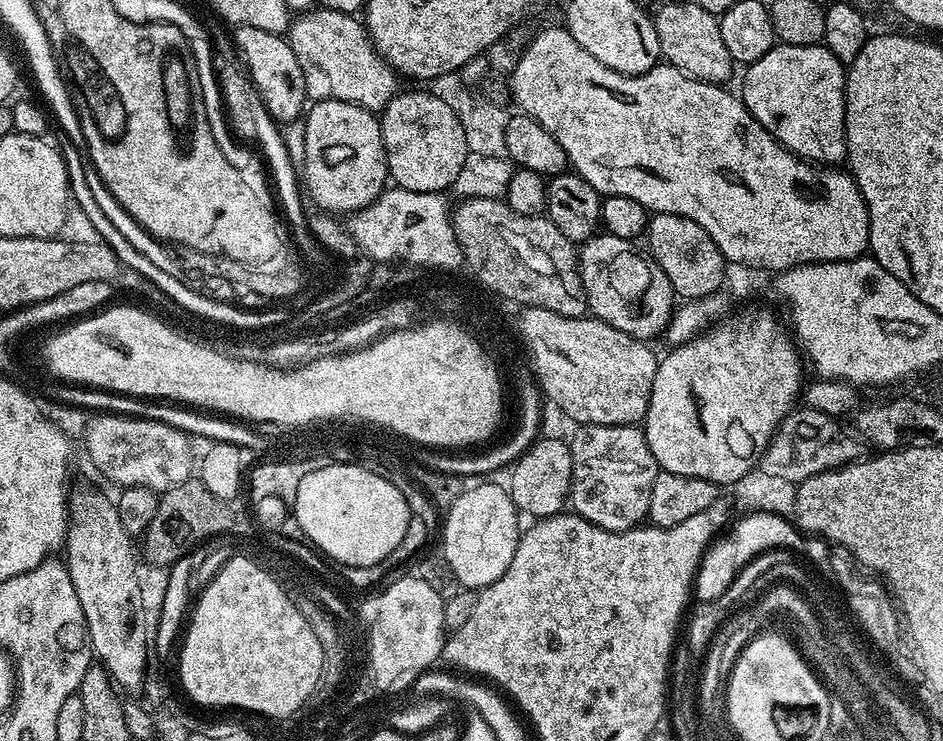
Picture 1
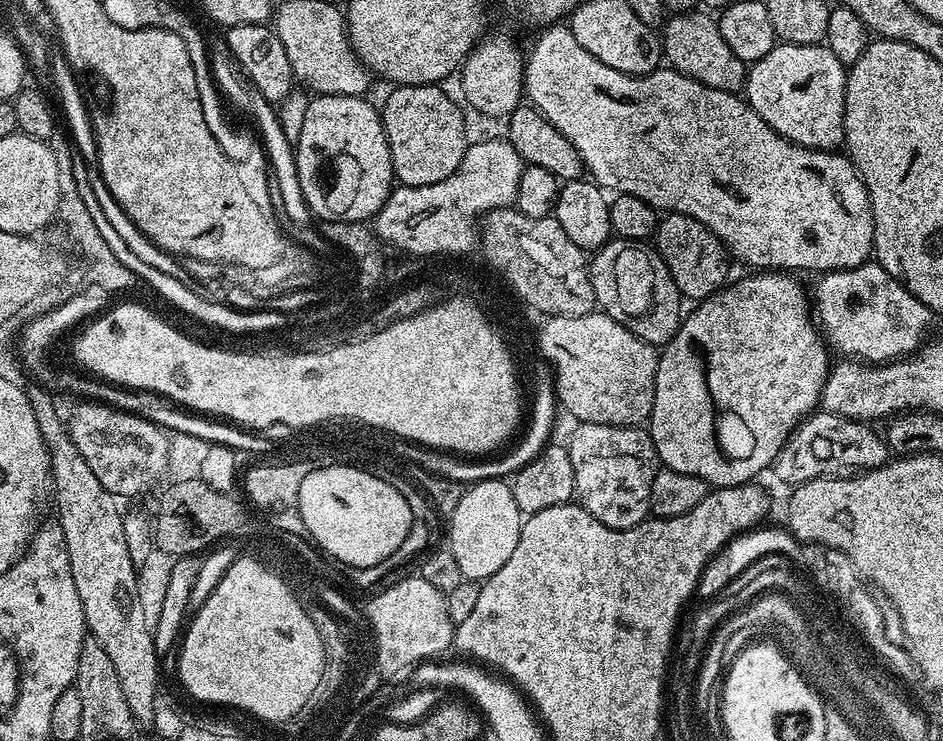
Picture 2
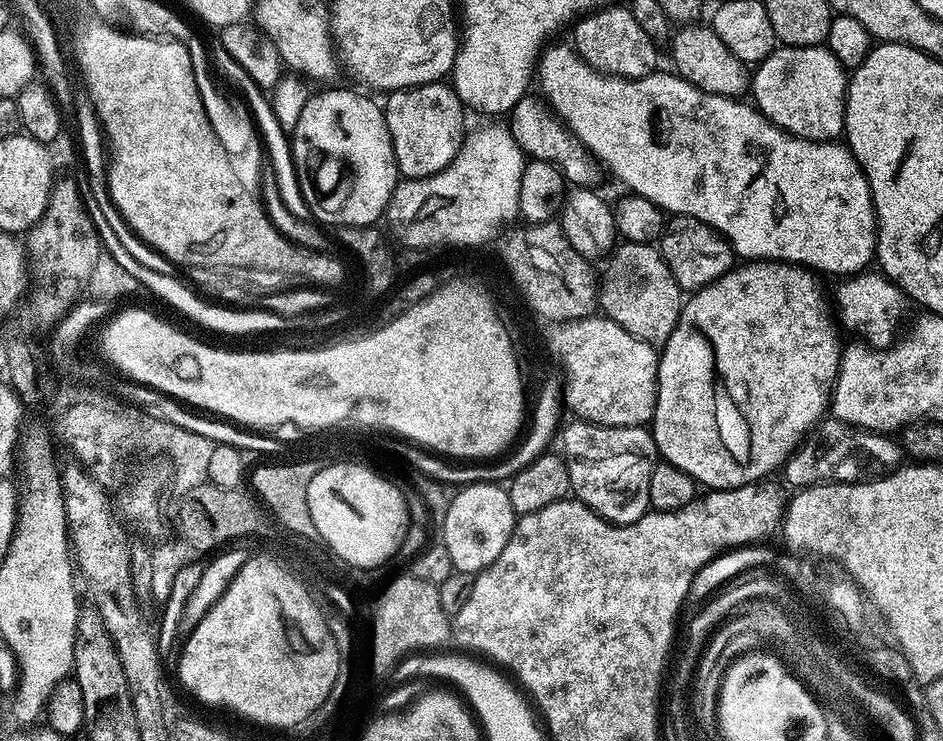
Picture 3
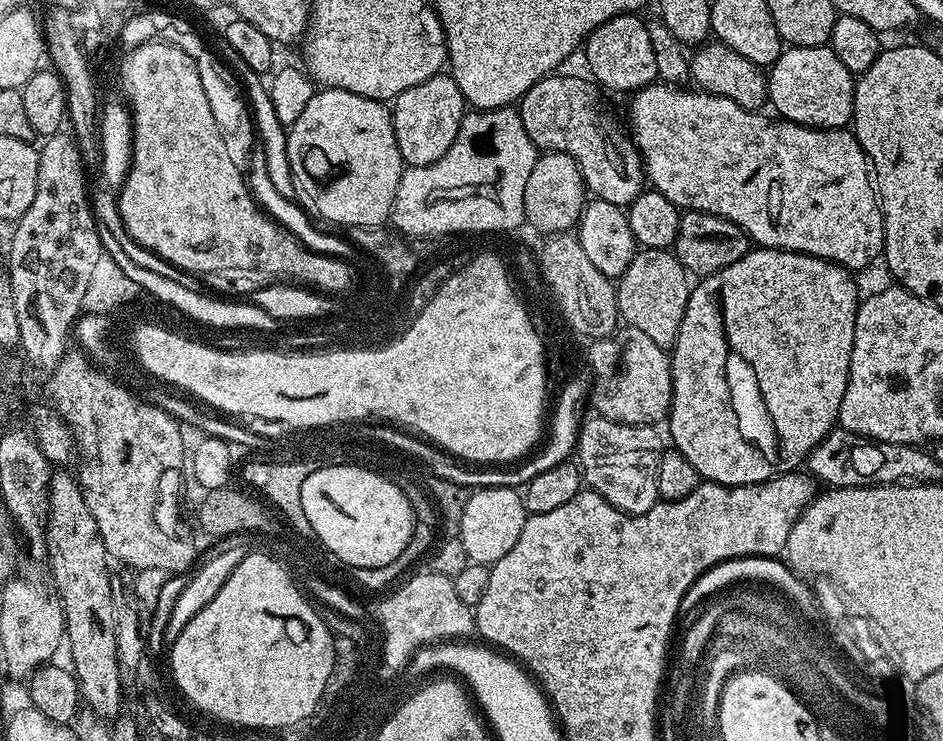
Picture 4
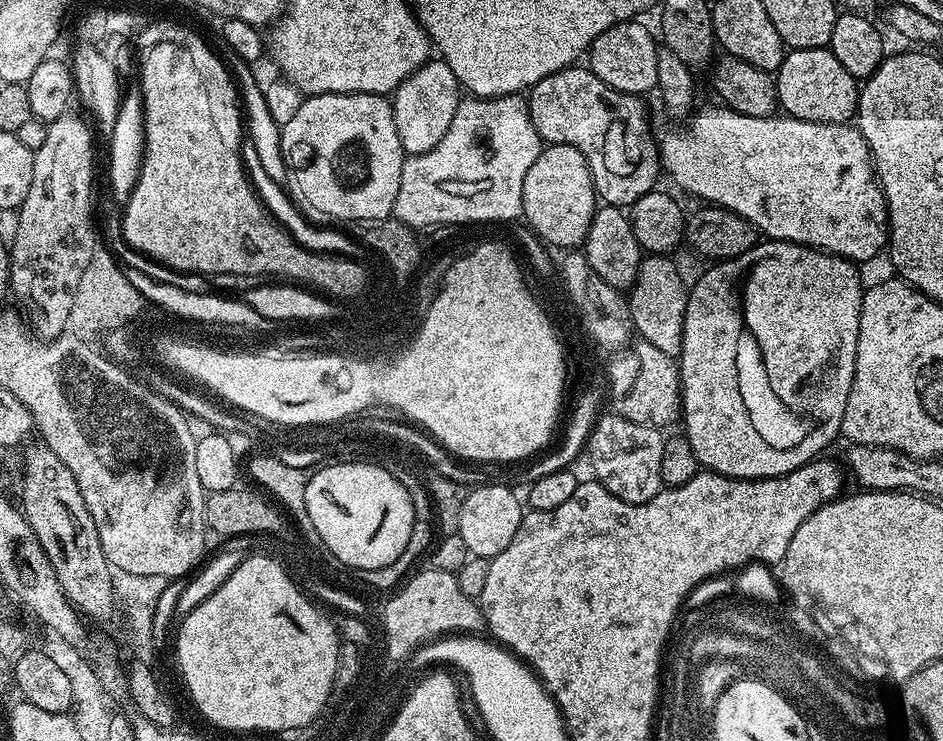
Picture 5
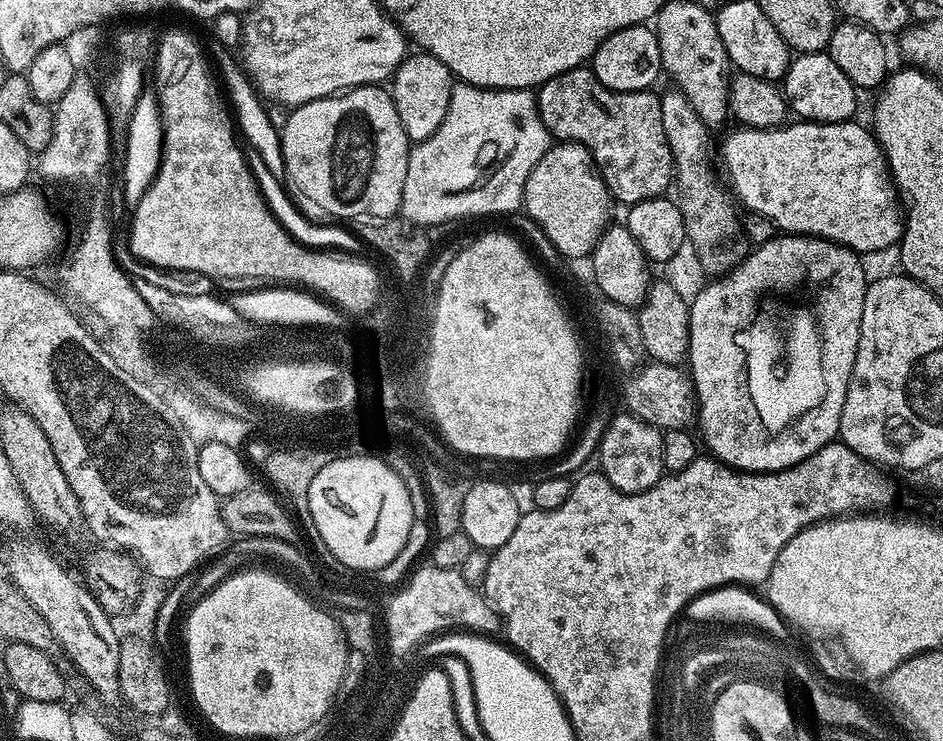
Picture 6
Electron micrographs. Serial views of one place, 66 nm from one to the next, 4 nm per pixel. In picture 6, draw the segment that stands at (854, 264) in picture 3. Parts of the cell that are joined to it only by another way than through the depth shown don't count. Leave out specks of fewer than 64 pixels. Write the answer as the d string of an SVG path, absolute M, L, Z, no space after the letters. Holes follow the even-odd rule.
M791 122L771 128L737 127L724 140L720 156L724 159L724 172L736 191L735 199L745 204L748 212L762 214L784 234L819 236L833 240L843 248L867 254L899 245L902 231L902 204L896 185L888 170L888 161L875 135L857 122L818 124Z

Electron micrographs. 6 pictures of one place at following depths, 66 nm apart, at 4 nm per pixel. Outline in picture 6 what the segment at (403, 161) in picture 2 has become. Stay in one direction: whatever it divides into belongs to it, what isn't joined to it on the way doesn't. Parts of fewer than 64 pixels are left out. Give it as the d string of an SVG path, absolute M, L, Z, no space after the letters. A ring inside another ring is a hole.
M420 50L415 54L405 56L396 67L390 81L390 91L394 110L398 110L398 118L402 118L402 130L406 130L409 141L419 142L430 138L438 126L442 126L450 106L454 77L451 70L430 53Z

